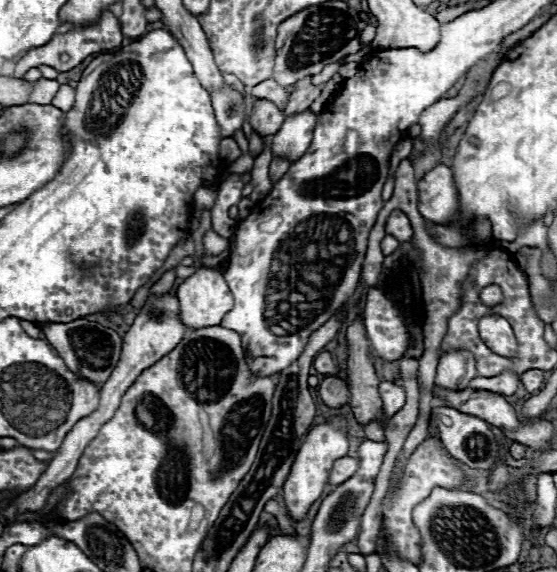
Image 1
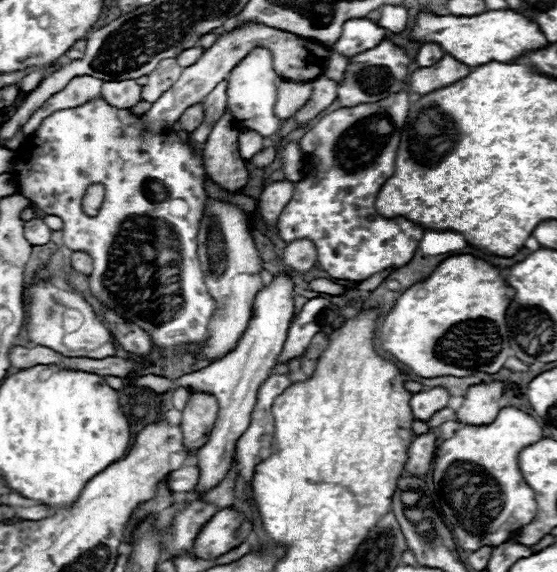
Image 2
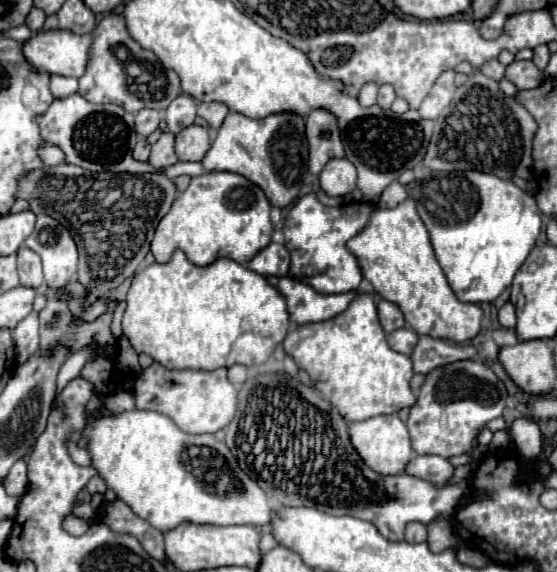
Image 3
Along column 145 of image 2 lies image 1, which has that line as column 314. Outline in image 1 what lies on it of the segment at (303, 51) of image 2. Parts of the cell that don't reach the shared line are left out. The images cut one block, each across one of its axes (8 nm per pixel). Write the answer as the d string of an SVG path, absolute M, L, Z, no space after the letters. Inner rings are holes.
M310 110L288 116L282 128L272 136L272 154L278 158L286 158L288 162L296 162L298 158L302 158L310 146L316 120L318 114Z

